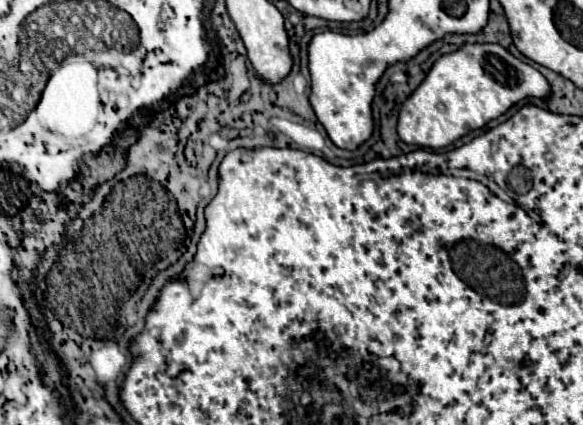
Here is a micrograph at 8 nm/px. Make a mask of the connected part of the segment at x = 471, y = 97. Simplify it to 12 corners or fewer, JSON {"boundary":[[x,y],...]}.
{"boundary":[[501,44],[443,54],[401,104],[405,144],[445,148],[549,82]]}

